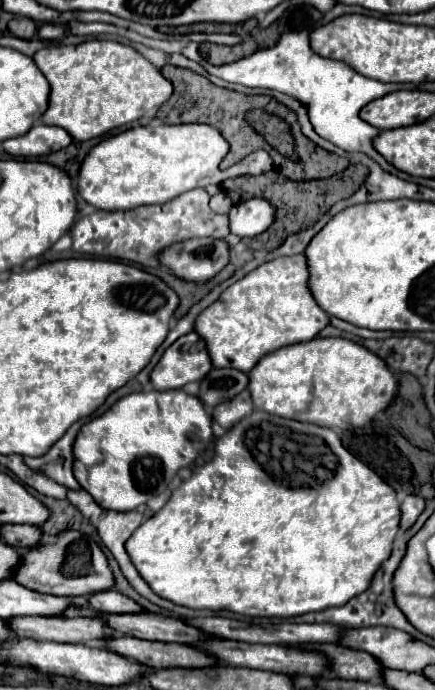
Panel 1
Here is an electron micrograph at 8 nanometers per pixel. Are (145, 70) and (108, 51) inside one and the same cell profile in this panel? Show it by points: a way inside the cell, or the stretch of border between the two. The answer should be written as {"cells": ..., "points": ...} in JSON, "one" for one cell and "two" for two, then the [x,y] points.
{"cells":"one","points":[[145,68],[117,49]]}

